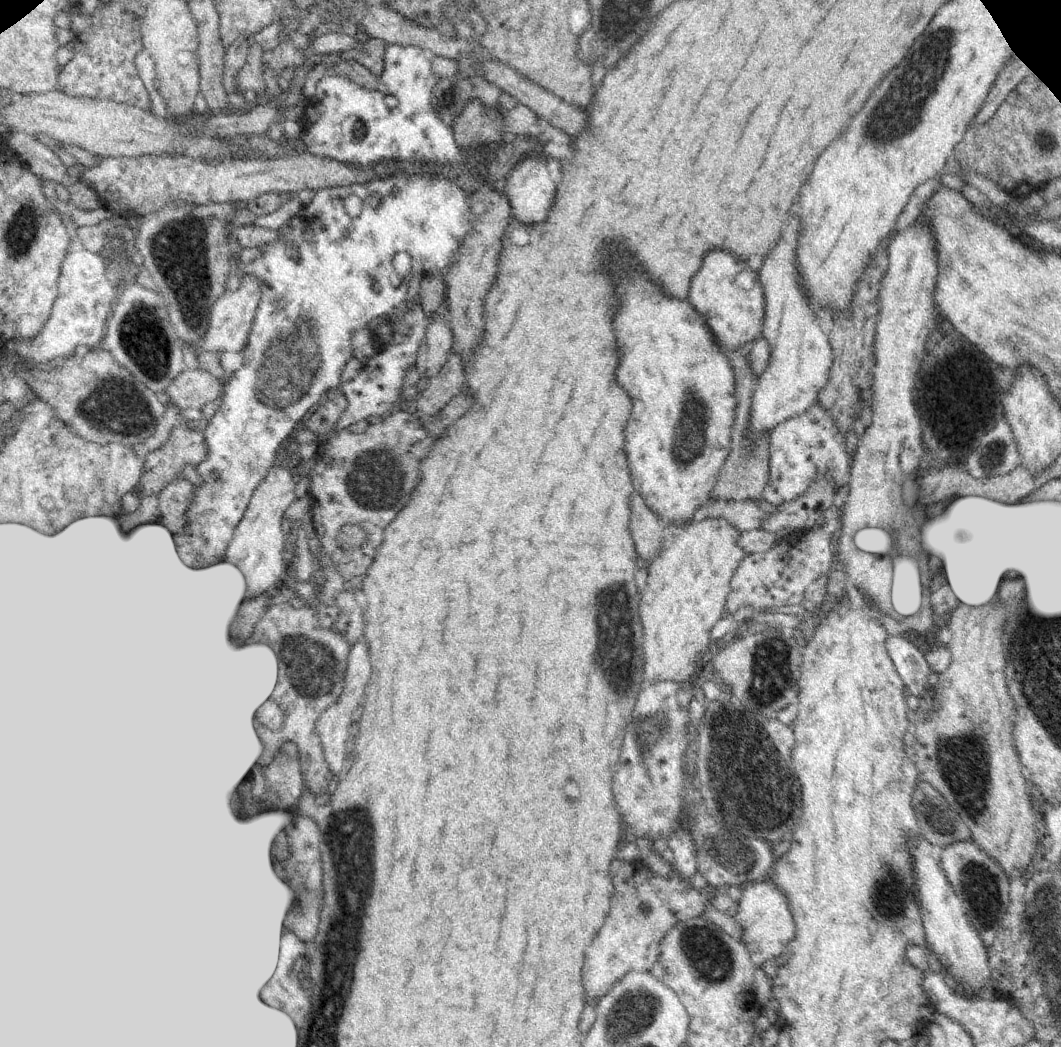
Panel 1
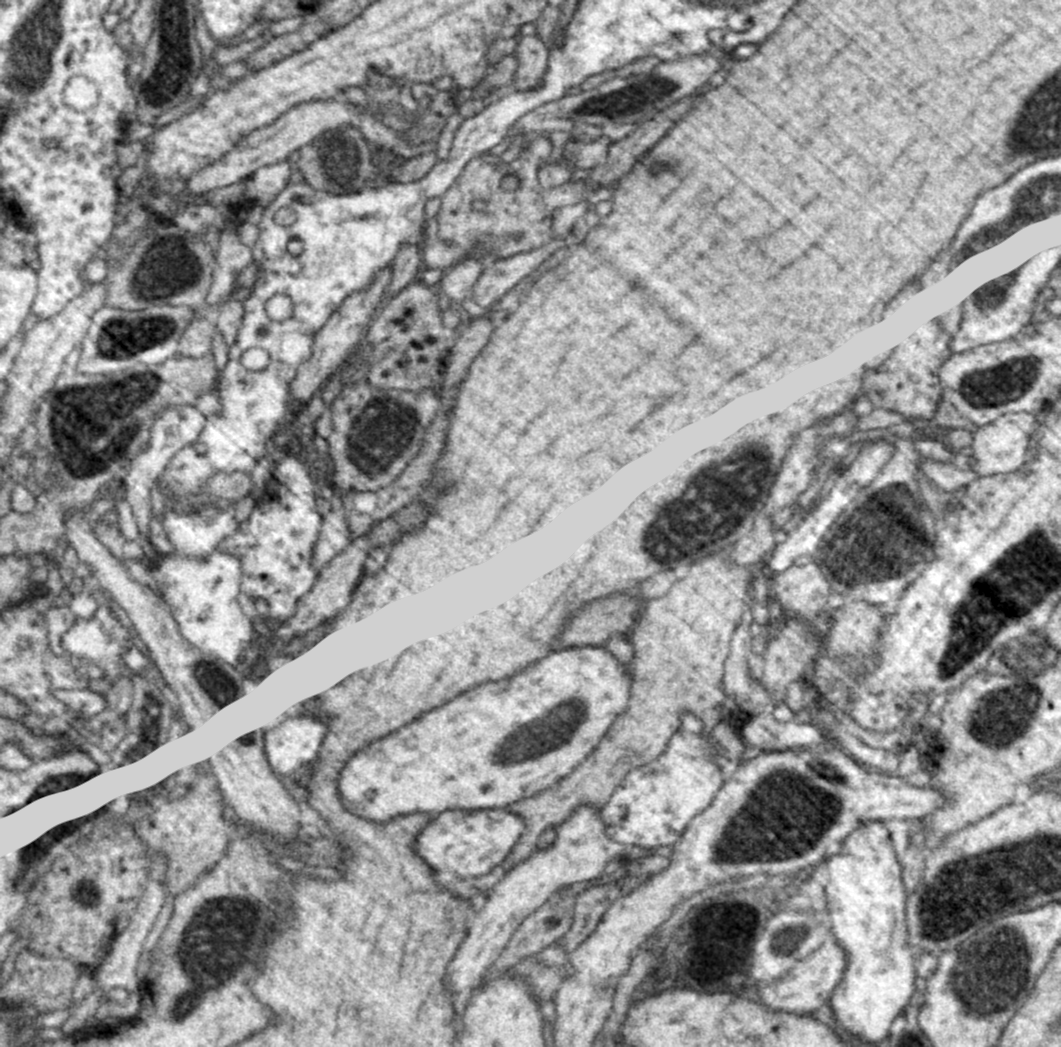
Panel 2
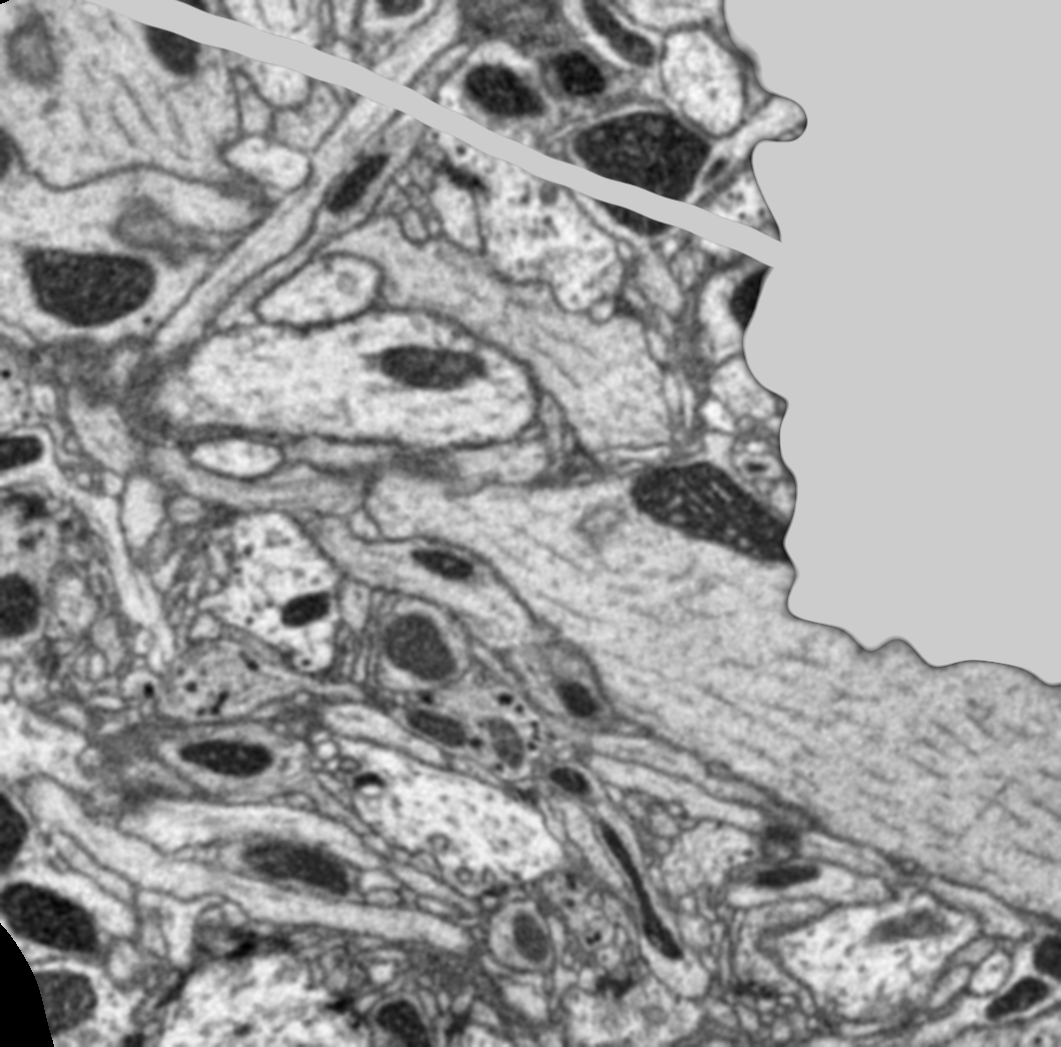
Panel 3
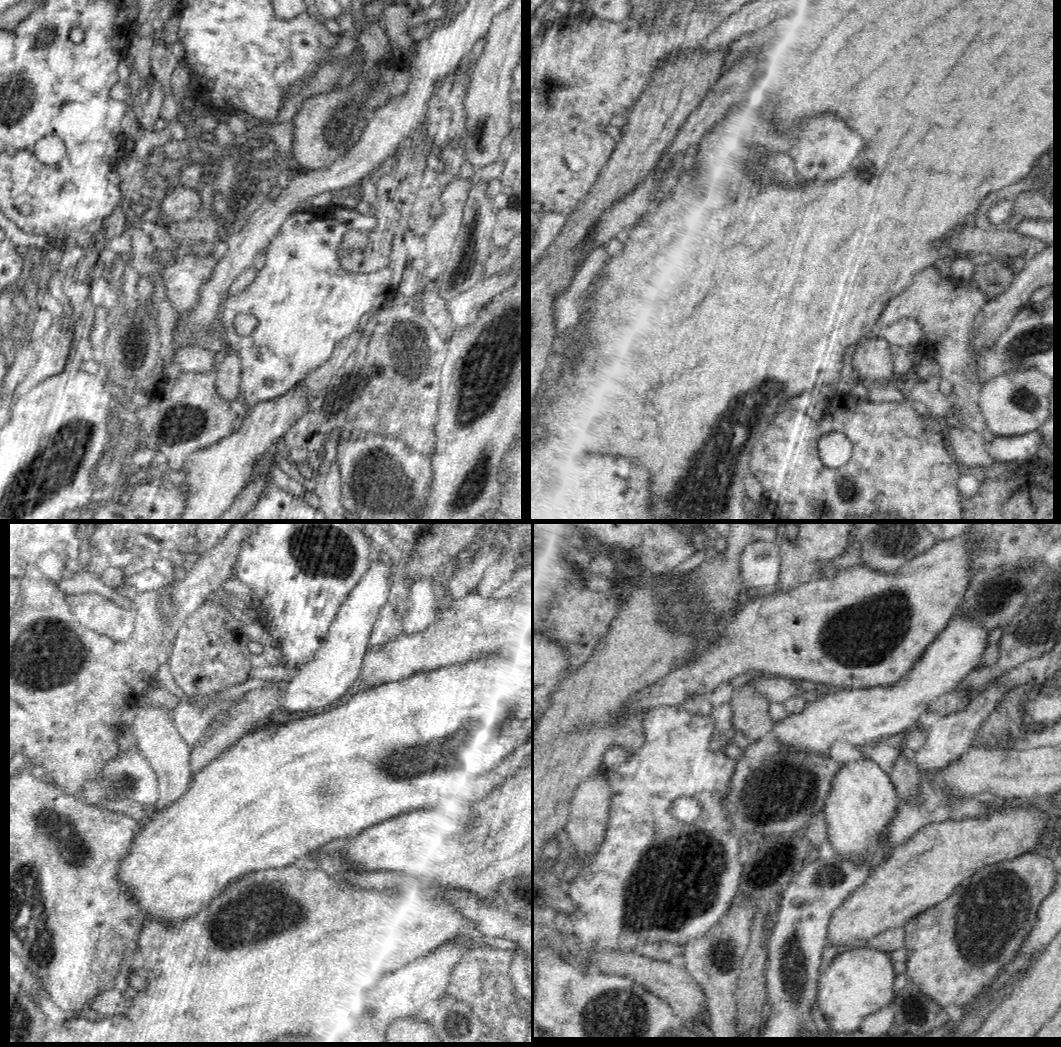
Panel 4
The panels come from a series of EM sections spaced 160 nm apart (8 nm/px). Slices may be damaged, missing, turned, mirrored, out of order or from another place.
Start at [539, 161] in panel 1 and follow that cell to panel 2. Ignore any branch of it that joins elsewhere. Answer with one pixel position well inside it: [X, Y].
[289, 748]

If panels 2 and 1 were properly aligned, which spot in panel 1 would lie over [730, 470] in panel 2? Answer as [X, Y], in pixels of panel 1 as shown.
[603, 686]

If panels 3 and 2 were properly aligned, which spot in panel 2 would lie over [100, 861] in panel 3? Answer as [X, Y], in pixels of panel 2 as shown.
[13, 372]

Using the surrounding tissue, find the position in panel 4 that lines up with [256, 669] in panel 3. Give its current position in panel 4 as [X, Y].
[222, 504]

